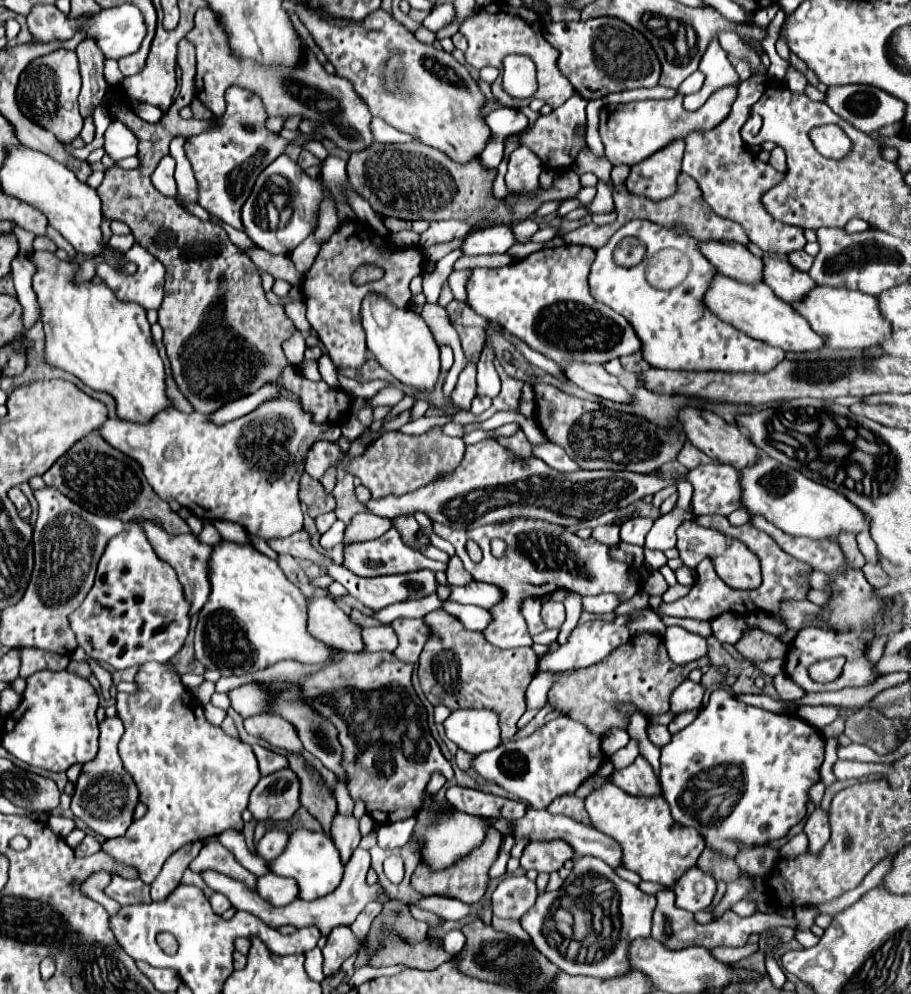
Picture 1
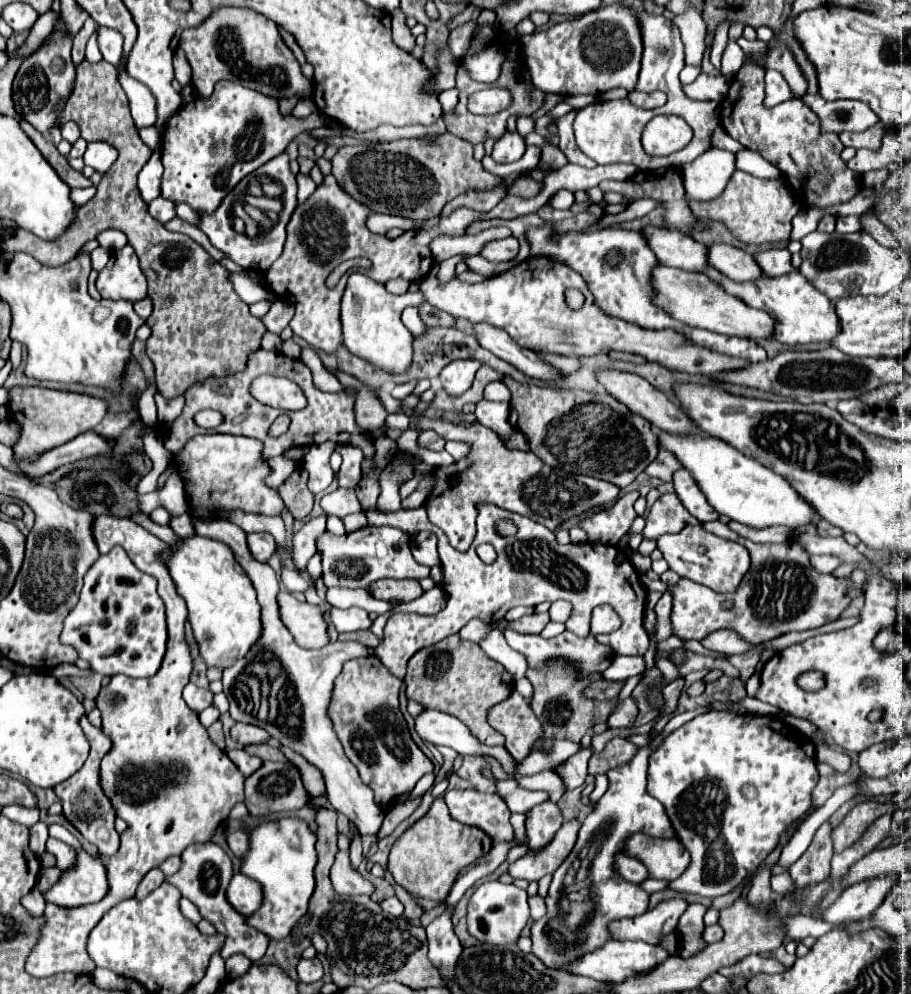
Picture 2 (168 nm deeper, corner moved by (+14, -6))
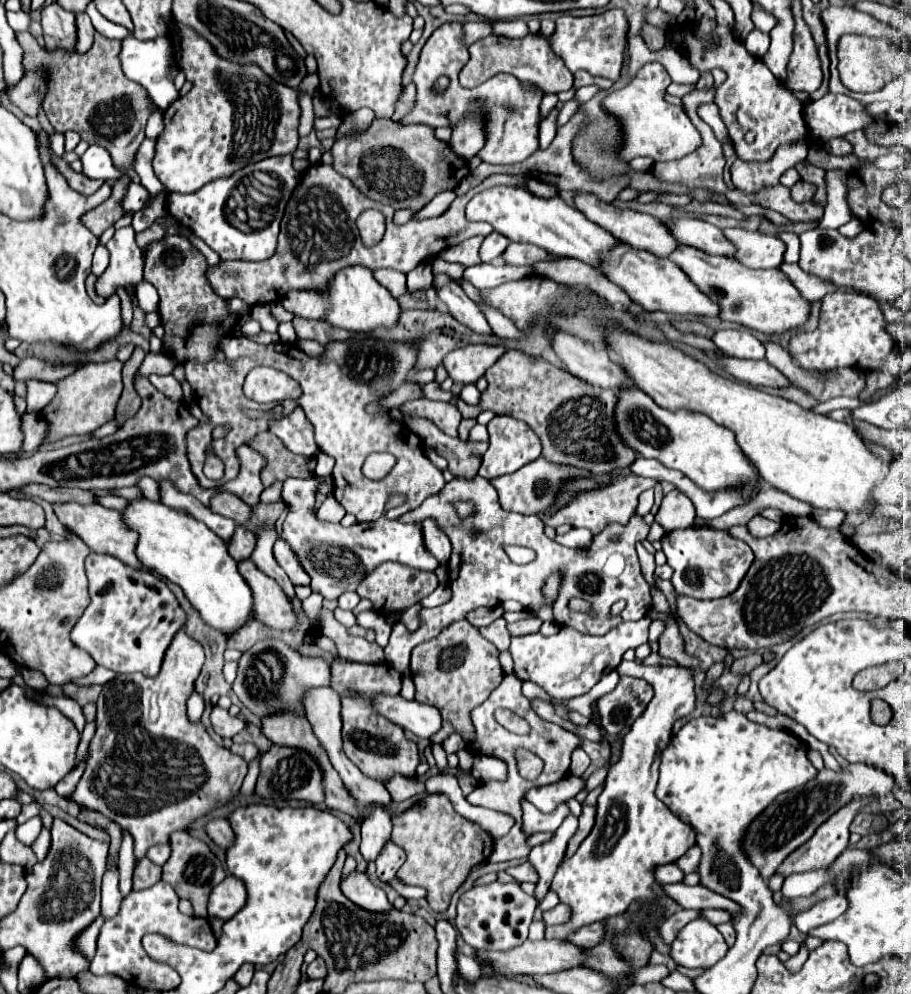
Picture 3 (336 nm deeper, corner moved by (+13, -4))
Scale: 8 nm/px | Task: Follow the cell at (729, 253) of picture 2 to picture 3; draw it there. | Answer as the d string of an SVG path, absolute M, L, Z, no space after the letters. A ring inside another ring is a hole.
M680 217L672 223L668 223L668 227L680 243L698 247L700 251L706 251L708 255L722 255L722 257L736 255L736 245L722 233L722 229L718 229L716 225L710 225L702 219Z

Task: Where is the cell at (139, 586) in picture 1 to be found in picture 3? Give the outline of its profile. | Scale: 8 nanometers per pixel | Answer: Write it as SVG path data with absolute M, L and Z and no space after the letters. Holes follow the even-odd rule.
M90 553L86 575L92 601L70 631L72 643L114 673L140 671L146 677L158 675L164 651L186 619L174 593L156 575L136 571L114 555Z

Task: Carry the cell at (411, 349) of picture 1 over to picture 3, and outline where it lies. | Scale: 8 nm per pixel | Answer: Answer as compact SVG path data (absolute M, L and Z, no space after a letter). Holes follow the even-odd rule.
M346 267L338 271L334 277L334 283L330 283L332 291L318 295L312 291L290 291L284 299L282 305L286 311L304 317L304 319L324 319L332 323L334 327L342 327L346 331L354 333L370 333L374 329L392 329L398 323L400 317L400 303L392 293L382 287L370 269L366 267Z

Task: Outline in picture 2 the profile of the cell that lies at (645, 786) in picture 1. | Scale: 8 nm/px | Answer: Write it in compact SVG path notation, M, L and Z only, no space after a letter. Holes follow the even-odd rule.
M651 745L639 747L629 763L619 765L607 773L609 777L607 793L595 803L593 811L587 815L587 819L579 829L579 837L573 851L553 873L549 895L545 899L547 915L535 921L531 929L533 955L539 957L551 969L561 969L561 965L585 953L591 953L593 949L609 941L607 925L611 921L623 917L637 917L649 909L649 893L643 887L621 879L621 875L613 869L613 857L625 851L625 841L635 833L645 833L651 835L653 839L675 837L673 825L669 825L669 817L663 805L657 803L645 789L647 761L651 751L653 751ZM575 903L585 907L583 911L579 911L581 915L563 913L563 905Z

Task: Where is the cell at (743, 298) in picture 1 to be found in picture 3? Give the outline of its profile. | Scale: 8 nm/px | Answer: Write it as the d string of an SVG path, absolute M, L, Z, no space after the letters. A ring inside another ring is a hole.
M626 243L616 247L610 253L610 263L604 267L604 275L622 287L630 299L640 303L648 311L664 311L672 315L696 315L696 317L720 317L720 305L710 301L698 287L690 281L690 277L674 265L670 259L658 259L648 251L634 249Z

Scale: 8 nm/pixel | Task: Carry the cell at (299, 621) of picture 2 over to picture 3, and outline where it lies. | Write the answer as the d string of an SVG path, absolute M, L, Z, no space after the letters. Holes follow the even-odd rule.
M252 561L238 563L238 569L240 569L240 575L246 577L254 593L252 617L256 621L278 631L292 631L300 625L300 619L298 619L298 613L294 611L292 601L278 587L278 583L274 583L274 579L258 571Z

